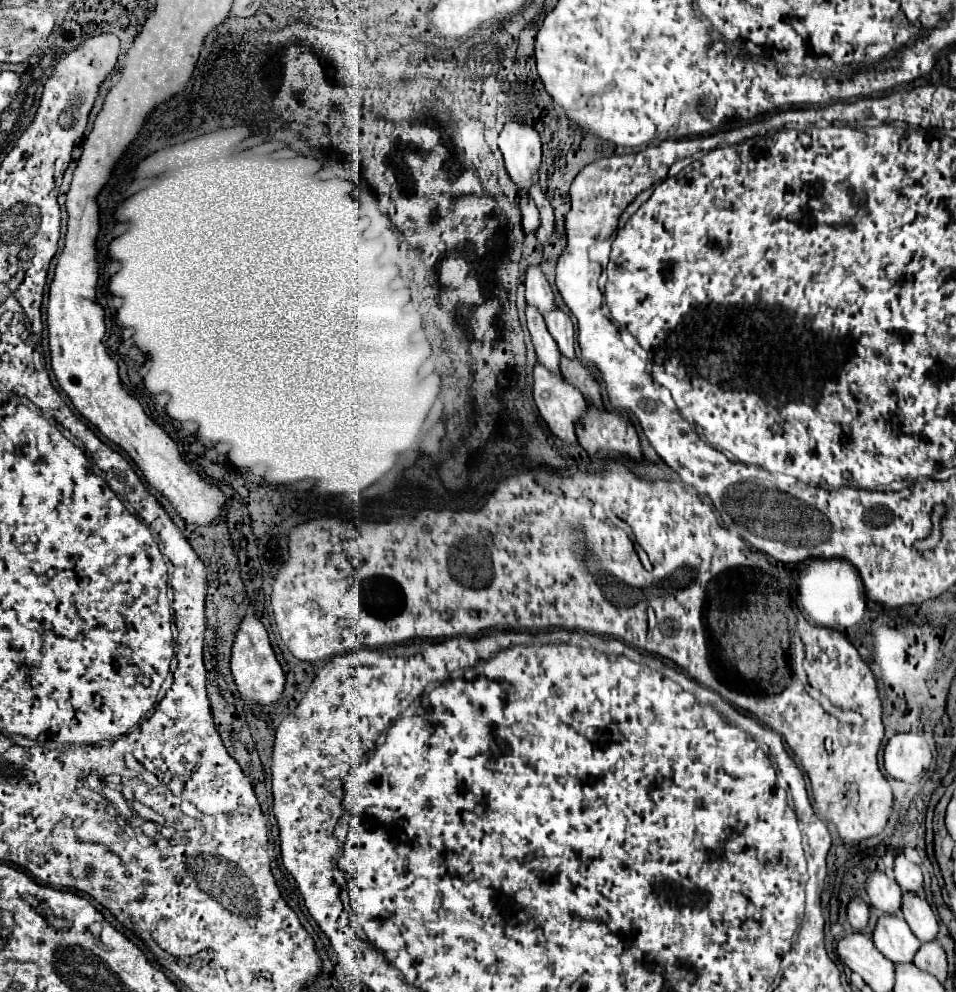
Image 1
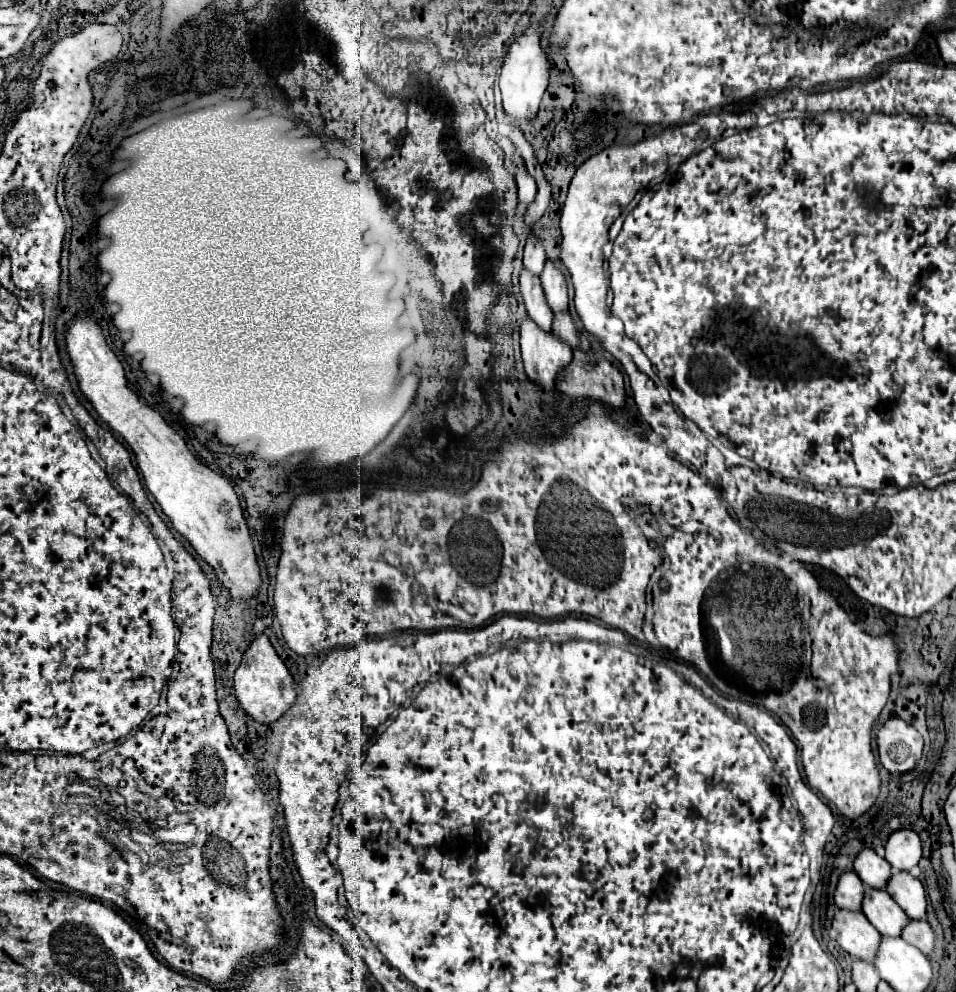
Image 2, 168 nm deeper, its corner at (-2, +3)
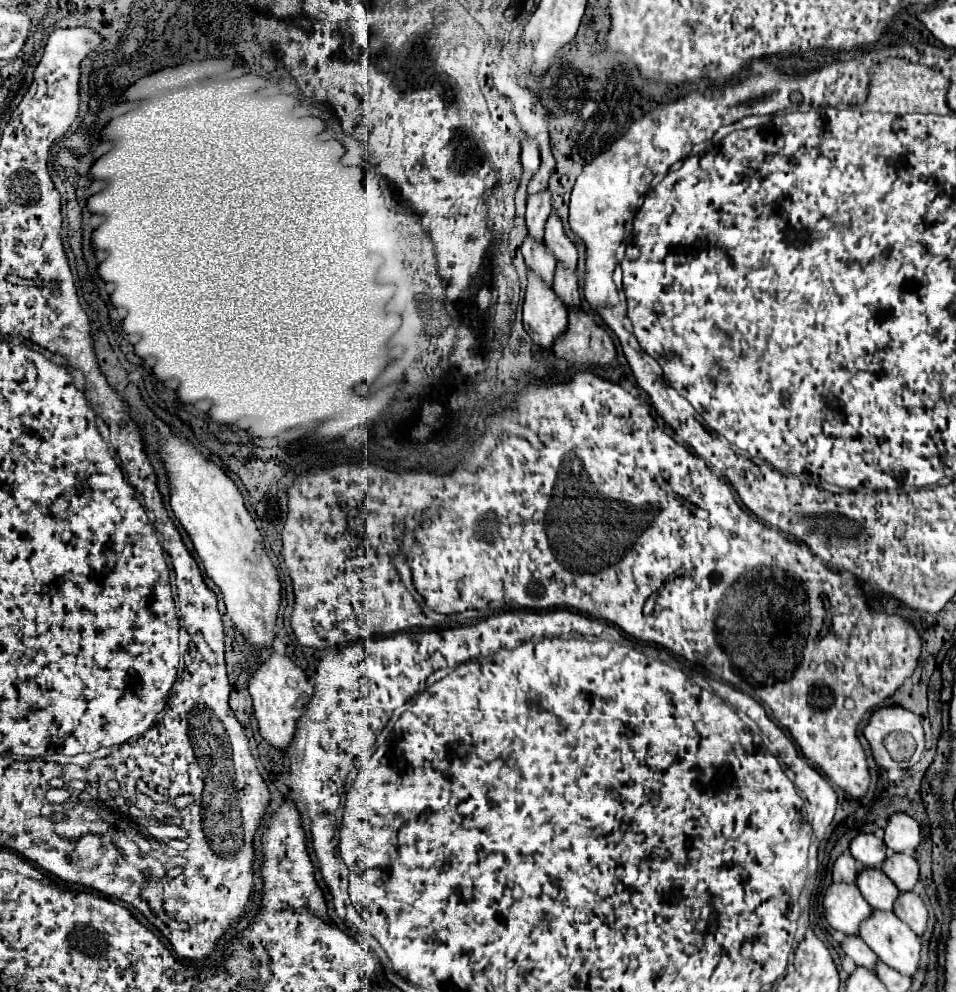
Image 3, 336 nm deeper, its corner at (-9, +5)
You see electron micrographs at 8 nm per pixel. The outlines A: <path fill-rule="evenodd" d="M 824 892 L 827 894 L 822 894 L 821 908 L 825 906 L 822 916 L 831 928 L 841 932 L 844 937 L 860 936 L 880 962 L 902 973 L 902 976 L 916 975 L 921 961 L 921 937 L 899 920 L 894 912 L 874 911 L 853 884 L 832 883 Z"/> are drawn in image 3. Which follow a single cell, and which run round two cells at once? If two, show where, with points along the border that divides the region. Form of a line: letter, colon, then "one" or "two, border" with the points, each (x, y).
A: two, border (874, 911), (861, 924), (859, 929), (860, 935)

